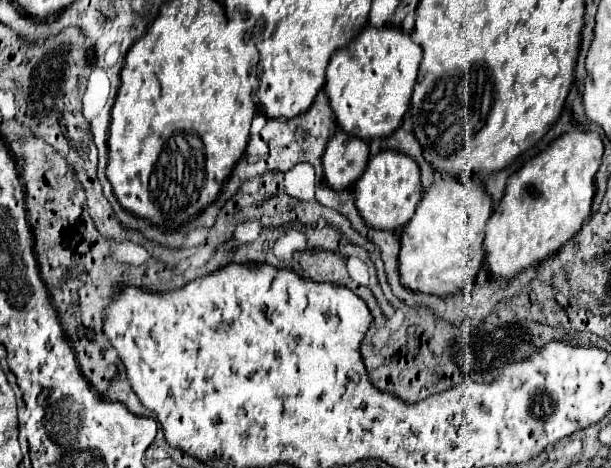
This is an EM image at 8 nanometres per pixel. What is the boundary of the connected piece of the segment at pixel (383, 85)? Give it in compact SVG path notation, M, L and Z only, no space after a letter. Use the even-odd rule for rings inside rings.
M367 24L365 30L361 30L345 48L333 52L327 66L325 94L333 108L337 126L349 136L365 140L391 136L401 126L401 120L409 108L409 100L419 72L419 62L421 62L421 46L409 34L405 34L399 28L373 28Z

